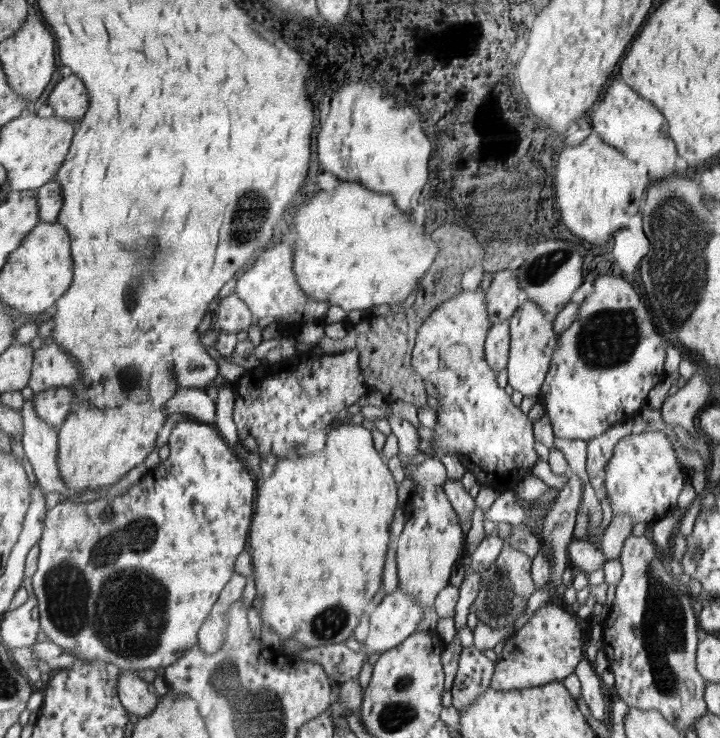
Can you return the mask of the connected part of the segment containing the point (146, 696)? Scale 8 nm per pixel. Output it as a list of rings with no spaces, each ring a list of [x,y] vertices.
[[[122,669],[118,691],[122,706],[138,718],[146,718],[157,709],[158,698],[154,692],[154,684],[147,682],[134,669]]]

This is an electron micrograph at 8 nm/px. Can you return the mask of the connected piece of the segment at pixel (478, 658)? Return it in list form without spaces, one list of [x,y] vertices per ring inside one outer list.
[[[474,645],[462,648],[459,667],[451,693],[453,708],[460,713],[489,689],[495,671],[496,661],[487,658]]]

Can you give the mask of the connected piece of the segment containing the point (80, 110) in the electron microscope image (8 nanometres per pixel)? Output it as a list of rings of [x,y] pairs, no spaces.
[[[72,76],[60,80],[49,95],[48,104],[57,117],[72,121],[83,118],[89,110],[88,92],[80,78]]]

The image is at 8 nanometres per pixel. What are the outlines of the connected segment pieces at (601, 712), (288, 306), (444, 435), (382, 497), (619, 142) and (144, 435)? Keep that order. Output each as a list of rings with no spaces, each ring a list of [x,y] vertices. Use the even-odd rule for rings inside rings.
[[[583,655],[577,664],[575,673],[581,682],[582,694],[584,702],[588,706],[592,718],[597,721],[604,722],[606,719],[606,704],[602,695],[602,680],[594,671],[594,663],[591,663],[587,655]]]
[[[276,242],[270,248],[263,250],[248,270],[237,280],[235,294],[248,306],[254,320],[259,318],[303,318],[304,321],[323,319],[331,307],[326,302],[316,302],[302,294],[297,275],[294,274],[294,246],[293,243],[282,244]]]
[[[477,287],[473,291],[461,291],[456,297],[452,298],[452,302],[444,302],[436,308],[436,312],[432,312],[432,316],[420,326],[420,332],[418,332],[415,345],[414,354],[412,354],[412,367],[418,373],[421,379],[428,380],[430,384],[436,386],[438,392],[440,393],[440,404],[442,407],[438,409],[438,426],[434,428],[434,440],[431,442],[433,444],[434,452],[433,457],[439,459],[438,456],[442,454],[455,454],[460,458],[462,464],[466,467],[468,472],[471,472],[476,477],[480,485],[491,486],[492,488],[498,489],[503,492],[506,490],[513,489],[524,481],[524,476],[532,470],[532,466],[536,464],[536,452],[534,452],[534,434],[532,434],[532,422],[526,418],[526,414],[522,412],[519,406],[510,400],[510,396],[506,394],[504,388],[500,388],[496,384],[496,372],[489,365],[488,360],[485,358],[485,342],[486,337],[489,336],[489,330],[492,328],[492,323],[488,318],[488,312],[486,312],[486,292],[487,290],[482,290],[481,287]]]
[[[339,424],[339,427],[328,433],[324,448],[314,453],[313,456],[279,459],[274,472],[270,476],[260,479],[258,488],[258,511],[257,514],[254,514],[253,528],[250,529],[248,550],[251,552],[253,560],[253,575],[257,588],[256,597],[263,602],[261,612],[258,612],[262,625],[264,623],[270,625],[270,628],[275,630],[282,641],[292,639],[306,644],[311,654],[318,651],[321,646],[344,644],[344,640],[358,626],[364,608],[368,606],[368,602],[374,598],[374,594],[382,586],[386,552],[389,549],[391,535],[388,530],[391,529],[396,506],[398,506],[398,488],[396,488],[396,482],[394,482],[394,476],[388,470],[388,466],[384,464],[384,460],[380,458],[378,450],[374,448],[370,430],[363,425]]]
[[[620,76],[610,83],[610,88],[602,100],[594,105],[594,110],[588,115],[591,126],[610,146],[621,150],[622,154],[630,156],[632,160],[646,158],[650,160],[650,180],[661,181],[666,177],[672,176],[676,170],[676,146],[672,138],[664,132],[666,130],[666,117],[654,106],[650,100],[646,100],[633,87],[628,86]],[[628,148],[628,152],[626,152]]]
[[[78,403],[69,413],[60,431],[58,466],[61,477],[75,493],[82,490],[100,490],[116,484],[132,468],[140,466],[156,448],[156,438],[166,424],[168,411],[164,405],[114,406],[98,408],[90,403]]]

